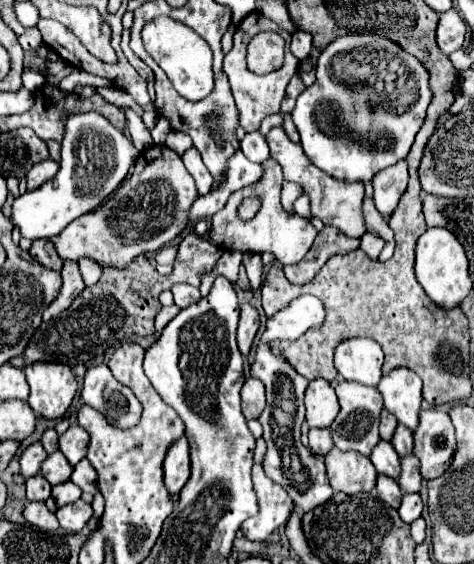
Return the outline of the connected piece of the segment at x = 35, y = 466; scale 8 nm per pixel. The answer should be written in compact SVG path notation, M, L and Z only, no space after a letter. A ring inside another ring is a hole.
M36 442L36 444L32 444L32 446L28 446L24 452L22 452L22 456L20 456L20 466L22 466L22 476L24 478L30 478L30 476L36 476L38 474L38 470L40 470L40 466L42 466L42 462L46 460L46 450L42 448L42 444L40 442Z

